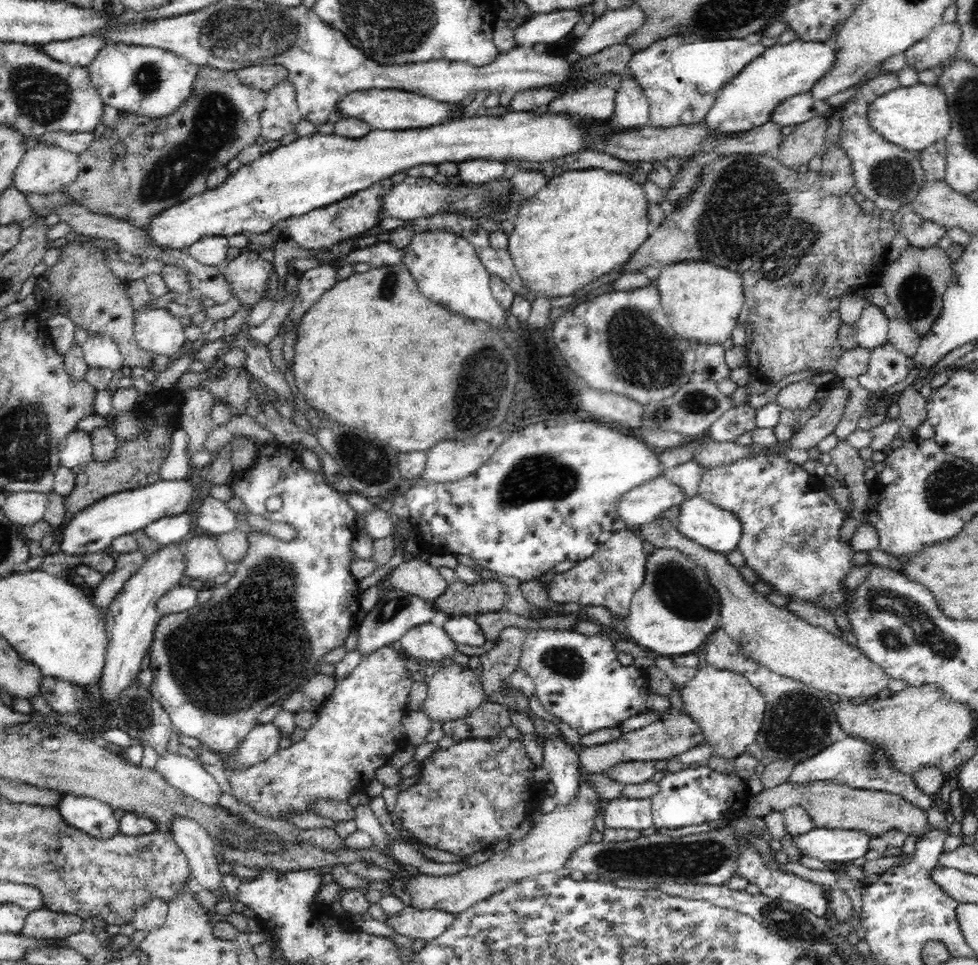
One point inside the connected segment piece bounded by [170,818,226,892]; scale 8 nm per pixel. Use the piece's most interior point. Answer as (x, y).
(195, 843)

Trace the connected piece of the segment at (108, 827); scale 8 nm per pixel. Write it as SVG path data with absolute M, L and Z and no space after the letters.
M60 793L55 806L71 827L90 836L110 837L121 833L120 821L114 816L114 809L97 798Z

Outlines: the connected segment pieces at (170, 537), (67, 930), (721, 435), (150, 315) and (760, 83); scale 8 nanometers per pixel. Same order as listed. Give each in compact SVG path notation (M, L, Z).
M190 512L160 518L143 529L148 538L162 545L187 540L195 532Z
M46 908L30 911L22 934L33 939L64 939L83 932L83 920L76 915L57 913Z
M750 405L732 407L709 426L709 436L716 442L734 442L740 434L757 428L757 408Z
M145 305L135 311L133 333L142 350L172 356L186 340L185 324L186 321L176 318L166 308Z
M795 39L786 44L777 44L767 49L744 67L718 93L714 104L703 120L703 128L709 136L738 136L760 127L772 120L774 108L786 98L809 90L826 74L835 62L833 43L804 42Z

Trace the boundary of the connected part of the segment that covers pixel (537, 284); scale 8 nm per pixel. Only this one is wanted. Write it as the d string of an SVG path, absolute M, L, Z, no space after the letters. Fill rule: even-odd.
M600 168L569 170L550 178L548 184L524 202L515 218L516 227L508 235L507 251L522 277L523 286L534 299L574 295L579 288L624 264L649 238L648 208L643 185L634 182L628 173Z

